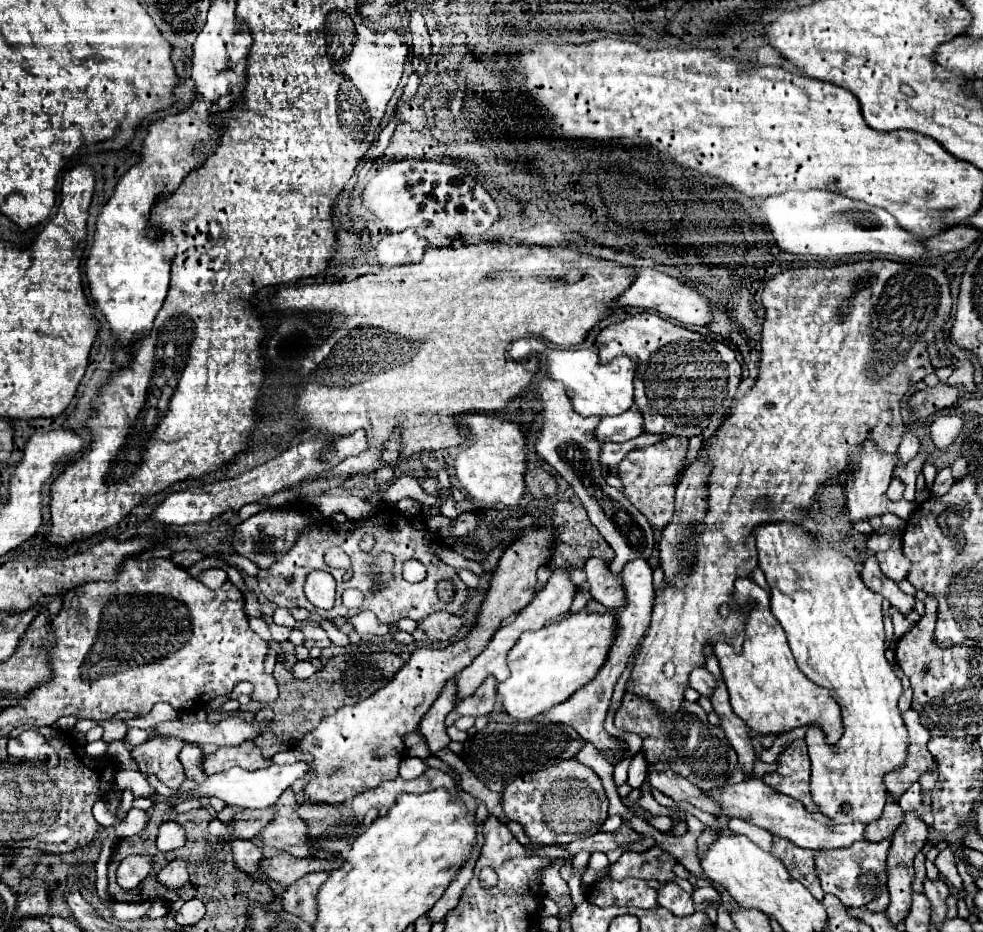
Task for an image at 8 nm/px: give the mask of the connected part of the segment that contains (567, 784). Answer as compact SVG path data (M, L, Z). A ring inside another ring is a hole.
M562 759L538 773L514 779L502 793L508 819L520 823L532 843L554 845L554 833L596 833L608 817L608 799L600 777L576 759Z

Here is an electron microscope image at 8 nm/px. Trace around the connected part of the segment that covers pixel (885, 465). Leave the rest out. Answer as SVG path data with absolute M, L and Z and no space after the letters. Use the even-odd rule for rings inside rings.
M864 441L860 445L860 465L856 465L856 469L852 469L846 479L846 505L850 511L852 523L858 519L870 519L874 515L882 515L888 511L892 511L898 517L902 517L904 521L908 521L908 517L912 515L912 503L904 503L904 501L896 503L896 501L888 501L884 497L884 493L890 485L890 479L892 479L892 469L896 465L898 465L898 453L886 453L872 441Z

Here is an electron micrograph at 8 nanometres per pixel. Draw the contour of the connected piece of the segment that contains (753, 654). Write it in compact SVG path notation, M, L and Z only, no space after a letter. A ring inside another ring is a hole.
M740 577L734 583L732 599L734 605L720 607L720 617L728 617L730 613L746 617L746 637L742 651L736 653L728 641L716 641L712 647L720 661L734 713L744 719L756 733L786 733L794 727L818 723L824 729L828 743L836 743L842 735L838 703L832 699L828 689L812 683L796 667L788 647L788 637L770 613L768 591L756 585L750 577Z

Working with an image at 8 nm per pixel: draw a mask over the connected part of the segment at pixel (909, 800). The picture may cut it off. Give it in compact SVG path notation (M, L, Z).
M912 783L912 787L900 797L898 805L904 809L904 811L916 811L918 817L930 827L932 825L932 815L926 815L924 807L922 807L922 791L920 791L920 785L918 783Z

